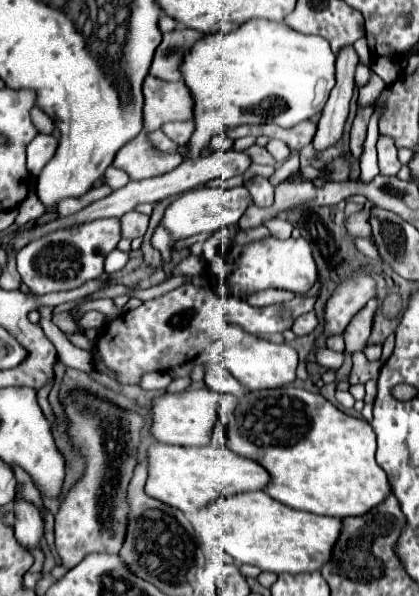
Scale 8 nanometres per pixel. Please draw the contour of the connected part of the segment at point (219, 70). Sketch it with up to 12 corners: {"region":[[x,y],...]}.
{"region":[[248,19],[180,65],[190,153],[230,127],[320,117],[324,37]]}

